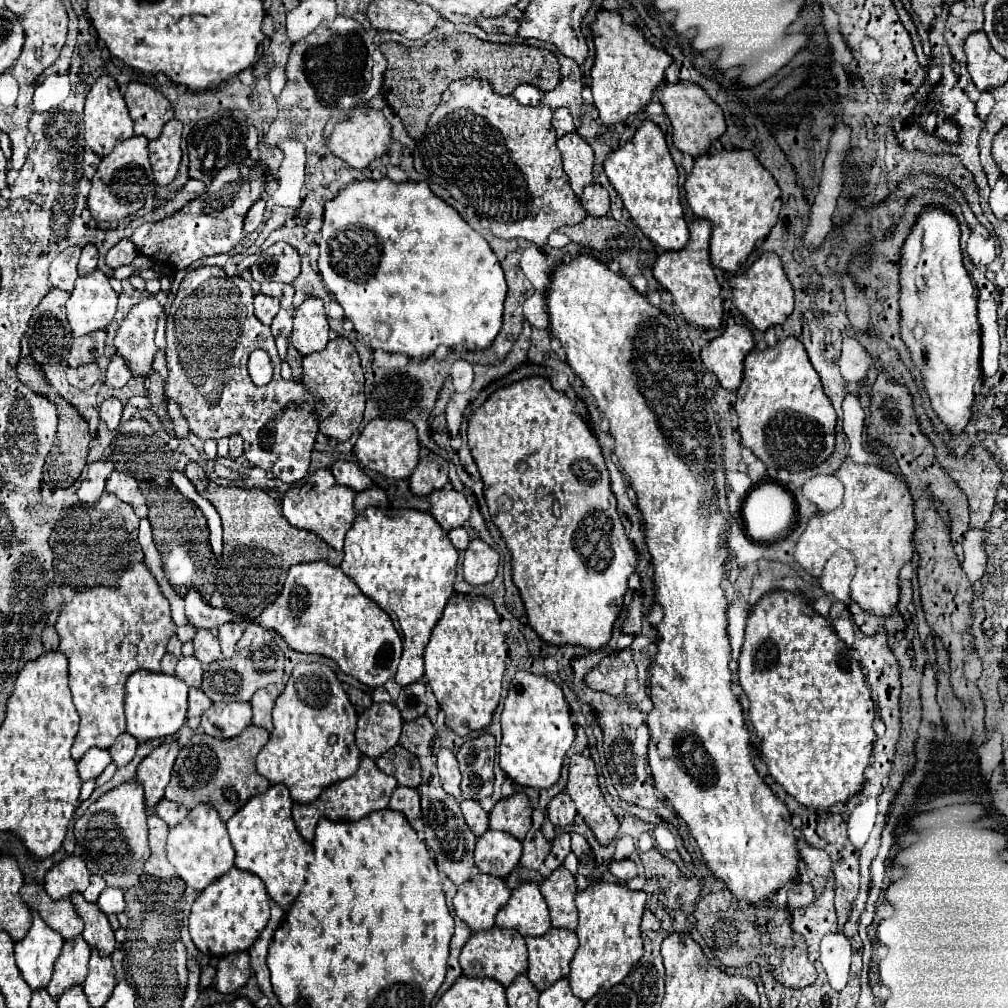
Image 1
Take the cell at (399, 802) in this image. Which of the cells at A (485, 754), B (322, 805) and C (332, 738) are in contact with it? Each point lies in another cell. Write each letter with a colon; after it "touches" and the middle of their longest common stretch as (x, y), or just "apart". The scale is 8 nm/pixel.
A: apart
B: touches (390, 796)
C: apart

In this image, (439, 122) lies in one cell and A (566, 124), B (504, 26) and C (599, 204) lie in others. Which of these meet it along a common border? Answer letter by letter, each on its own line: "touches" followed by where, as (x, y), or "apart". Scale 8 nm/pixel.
A: touches (550, 124)
B: apart
C: touches (582, 206)

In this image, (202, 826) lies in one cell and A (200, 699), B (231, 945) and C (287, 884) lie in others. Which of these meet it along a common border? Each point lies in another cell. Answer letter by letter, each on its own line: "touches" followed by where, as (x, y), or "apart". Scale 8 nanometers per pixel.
A: apart
B: touches (217, 879)
C: touches (230, 842)

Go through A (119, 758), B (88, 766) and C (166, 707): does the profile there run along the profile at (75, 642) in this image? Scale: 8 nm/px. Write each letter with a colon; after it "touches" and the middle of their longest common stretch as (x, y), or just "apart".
A: touches (115, 739)
B: touches (92, 748)
C: touches (126, 692)

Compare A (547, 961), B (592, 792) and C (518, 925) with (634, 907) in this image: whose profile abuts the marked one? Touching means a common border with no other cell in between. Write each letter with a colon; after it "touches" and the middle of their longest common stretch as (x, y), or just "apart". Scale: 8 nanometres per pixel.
A: touches (574, 954)
B: apart
C: apart

